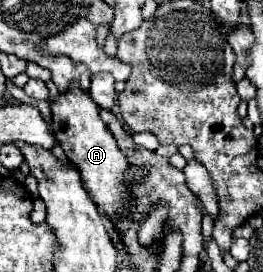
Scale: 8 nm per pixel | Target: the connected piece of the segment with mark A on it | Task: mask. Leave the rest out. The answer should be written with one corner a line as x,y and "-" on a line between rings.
72,83
66,93
60,93
56,101
50,103
52,111
52,129
66,151
66,157
74,167
80,171
84,189
90,193
92,201
108,215
122,215
126,203
132,199
128,193
128,187
132,183
138,183
146,171
144,169
134,169
128,165
124,153
118,149
112,133
100,119
100,107
90,99
86,91
78,83

